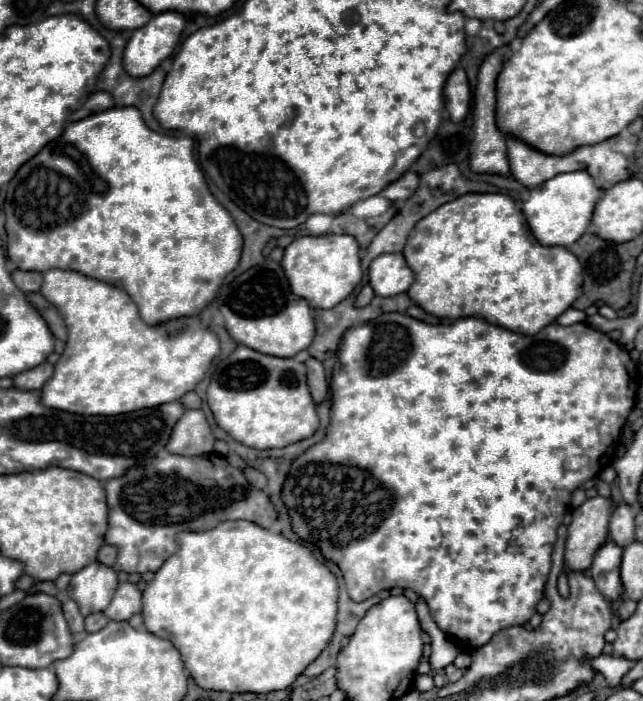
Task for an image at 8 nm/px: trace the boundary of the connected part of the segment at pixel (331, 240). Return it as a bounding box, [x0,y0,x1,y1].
[282,234,362,308]

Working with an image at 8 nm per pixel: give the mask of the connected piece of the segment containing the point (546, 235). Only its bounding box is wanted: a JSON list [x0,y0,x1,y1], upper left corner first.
[522,170,602,246]

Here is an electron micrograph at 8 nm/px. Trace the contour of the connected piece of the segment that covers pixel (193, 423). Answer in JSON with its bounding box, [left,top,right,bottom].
[166,410,214,456]

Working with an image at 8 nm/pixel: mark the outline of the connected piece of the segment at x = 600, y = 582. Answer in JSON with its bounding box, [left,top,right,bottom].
[590,540,624,602]

